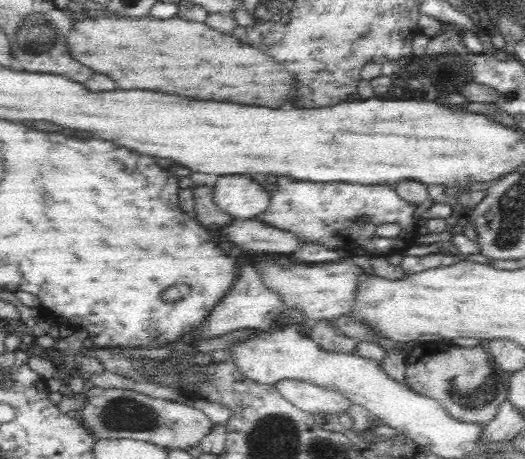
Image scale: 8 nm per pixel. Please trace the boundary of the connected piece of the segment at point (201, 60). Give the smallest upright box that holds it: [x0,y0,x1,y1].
[68,17,295,108]

